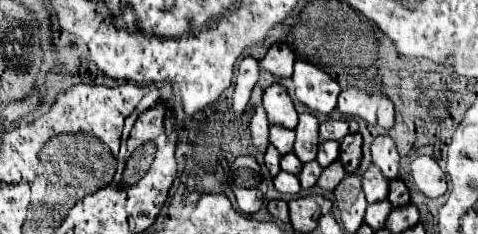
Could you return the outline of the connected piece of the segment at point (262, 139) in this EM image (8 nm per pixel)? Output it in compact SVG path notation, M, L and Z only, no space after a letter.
M256 107L254 111L254 117L250 121L250 133L252 133L252 143L254 147L260 151L260 153L266 153L266 147L268 147L268 117L266 117L266 111L260 107Z

